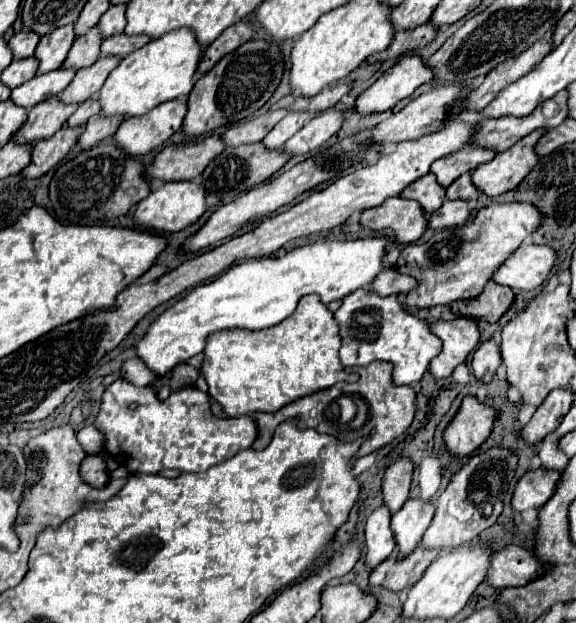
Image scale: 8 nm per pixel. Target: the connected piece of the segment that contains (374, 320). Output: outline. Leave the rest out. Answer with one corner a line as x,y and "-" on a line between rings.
370,289
354,291
342,299
340,309
334,313
340,325
340,363
344,367
368,365
372,361
390,361
394,365
394,383
410,385
418,383
426,373
430,361
442,351
442,341
430,331
430,323
408,313
400,299
402,295
382,297

